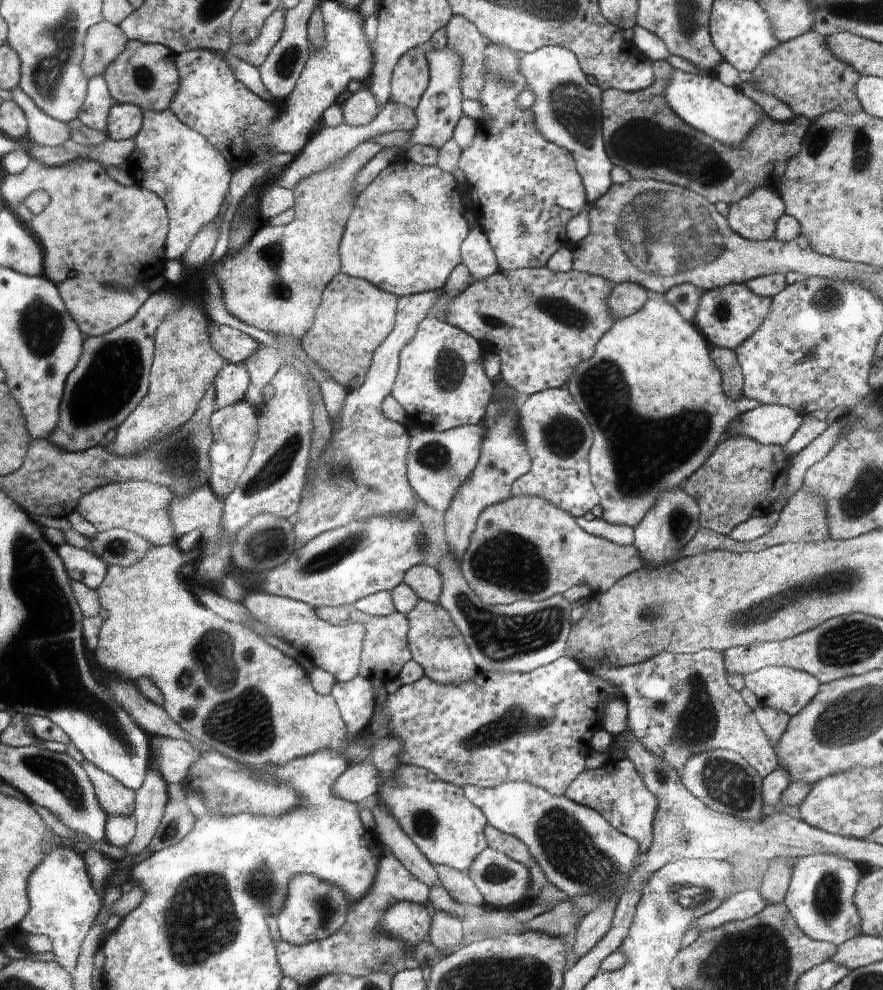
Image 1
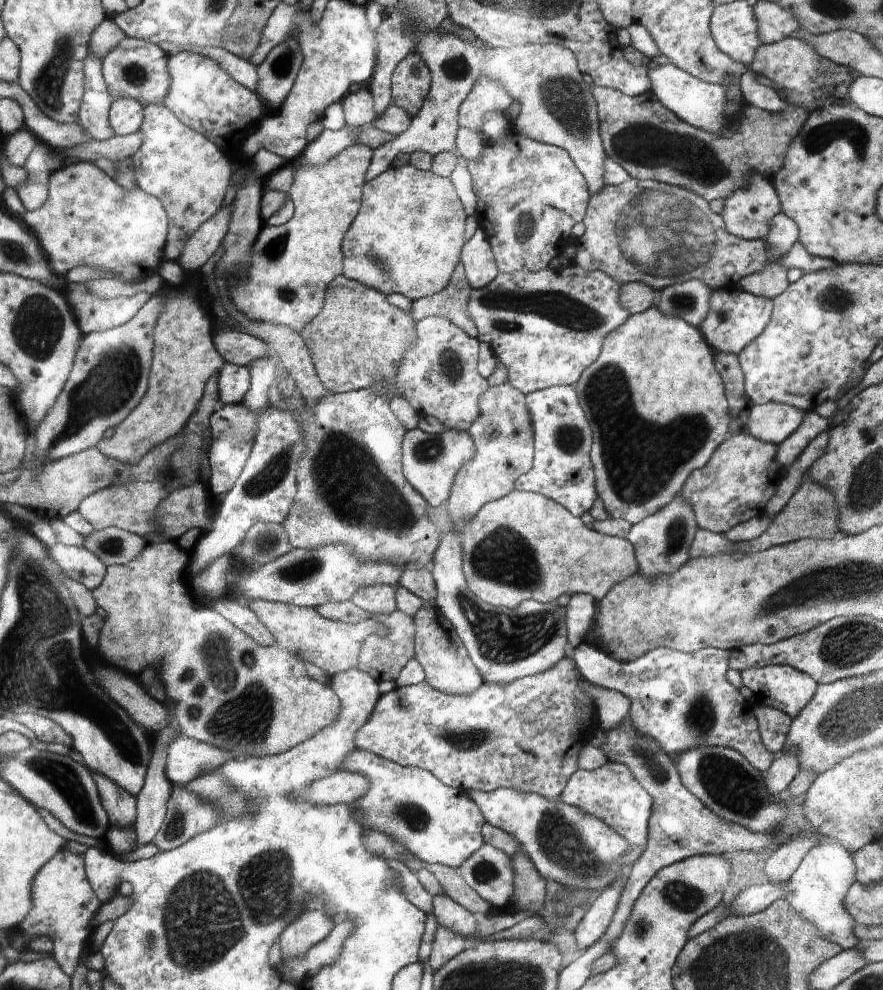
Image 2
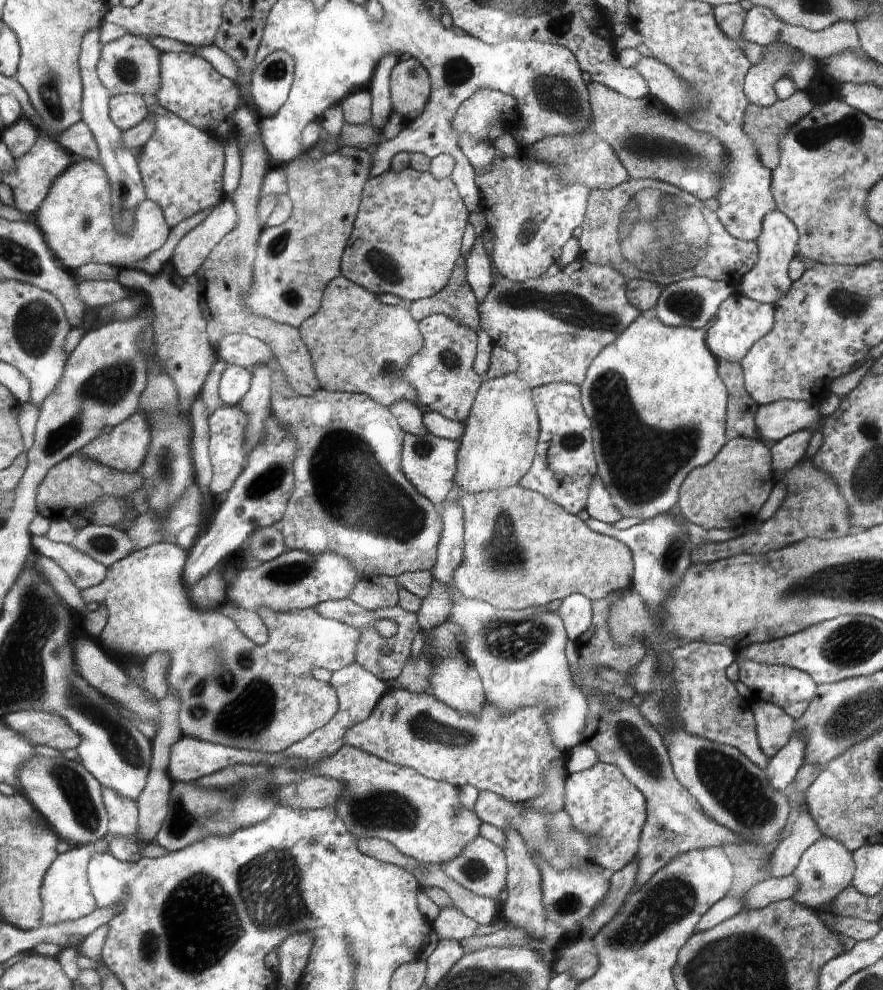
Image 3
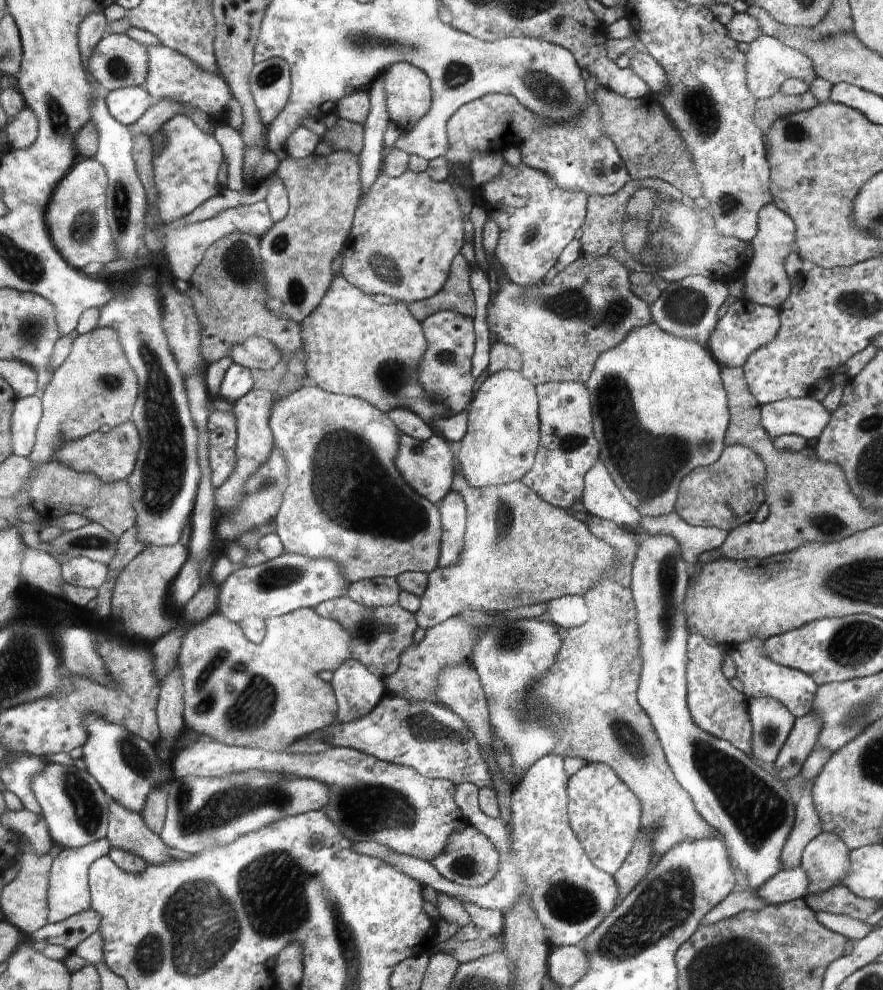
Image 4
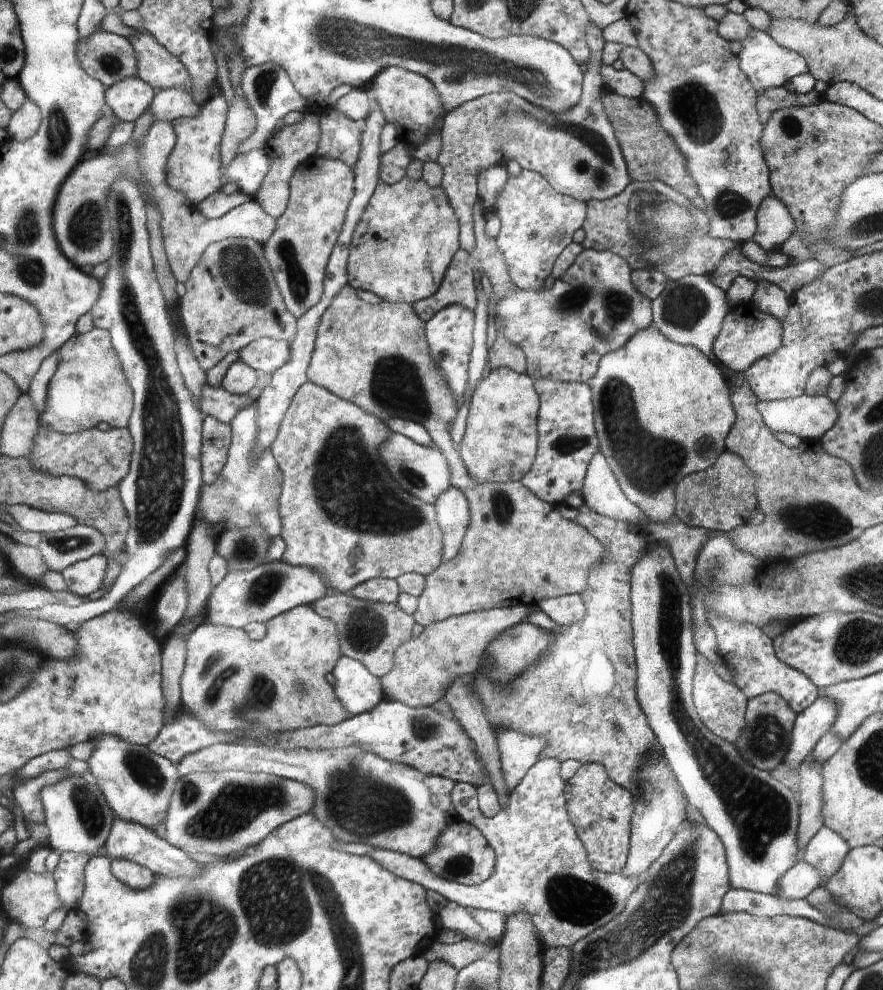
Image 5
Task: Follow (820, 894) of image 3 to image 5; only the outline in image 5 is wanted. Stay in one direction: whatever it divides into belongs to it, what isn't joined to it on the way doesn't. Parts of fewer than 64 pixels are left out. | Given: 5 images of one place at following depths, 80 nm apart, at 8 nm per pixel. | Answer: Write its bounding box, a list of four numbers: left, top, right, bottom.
[802,825,851,884]

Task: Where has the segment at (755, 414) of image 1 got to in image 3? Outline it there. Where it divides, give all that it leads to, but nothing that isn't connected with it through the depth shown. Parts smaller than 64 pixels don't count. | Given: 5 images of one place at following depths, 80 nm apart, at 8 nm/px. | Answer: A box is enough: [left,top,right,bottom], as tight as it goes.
[755,399,822,444]

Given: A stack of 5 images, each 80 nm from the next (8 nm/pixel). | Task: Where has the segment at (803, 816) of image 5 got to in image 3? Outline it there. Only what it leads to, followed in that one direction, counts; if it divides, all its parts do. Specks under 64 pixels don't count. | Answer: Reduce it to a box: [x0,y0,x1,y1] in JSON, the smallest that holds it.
[769,800,823,877]

